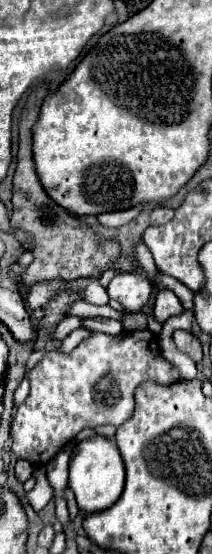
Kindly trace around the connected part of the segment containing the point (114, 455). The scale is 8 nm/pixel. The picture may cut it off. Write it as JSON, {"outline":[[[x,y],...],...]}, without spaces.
{"outline":[[[96,435],[92,439],[80,441],[76,445],[76,451],[70,459],[70,477],[68,477],[68,487],[74,491],[78,507],[84,513],[98,513],[102,509],[108,509],[114,505],[114,501],[122,495],[126,481],[126,471],[124,471],[124,461],[120,457],[120,451],[116,443],[108,437]]]}

